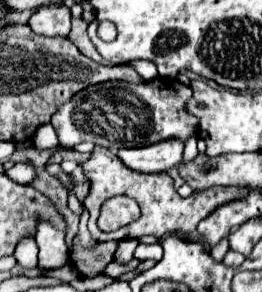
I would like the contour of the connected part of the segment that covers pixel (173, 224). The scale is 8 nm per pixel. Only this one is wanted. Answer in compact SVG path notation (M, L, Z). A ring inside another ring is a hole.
M96 146L90 160L86 160L82 164L84 168L84 174L90 178L90 192L84 200L84 208L90 212L90 220L88 220L88 230L92 234L92 238L96 242L106 242L106 240L124 240L124 238L142 238L146 234L152 234L156 238L164 238L168 234L186 234L186 232L194 232L198 222L202 218L206 218L214 208L218 208L220 204L226 204L234 198L242 198L246 194L246 190L238 190L234 186L214 186L212 190L204 190L204 194L192 194L188 198L182 198L174 184L172 184L172 178L164 172L164 174L140 174L140 172L134 172L134 170L128 170L128 166L124 166L124 162L120 162L120 158L116 156L114 150L110 148L102 148L102 146ZM116 194L124 194L124 196L130 196L138 202L142 214L136 222L116 230L116 232L102 232L98 226L96 226L96 220L98 220L98 214L100 214L100 206L104 204L104 200L116 196Z

